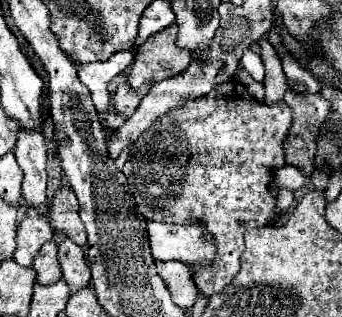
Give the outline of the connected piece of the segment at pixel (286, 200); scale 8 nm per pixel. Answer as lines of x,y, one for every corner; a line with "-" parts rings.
281,188
281,190
279,190
279,196
277,196
277,212
275,212
277,220
281,218
281,214
283,214
291,204
293,204
293,190

